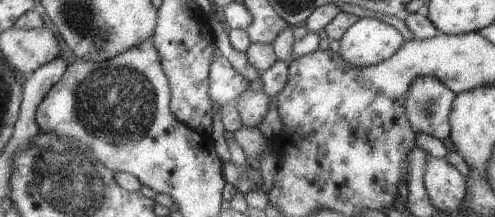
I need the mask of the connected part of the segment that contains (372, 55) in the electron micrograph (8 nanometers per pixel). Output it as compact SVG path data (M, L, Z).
M359 18L340 38L338 53L352 66L366 67L391 58L405 44L392 24L378 18Z

